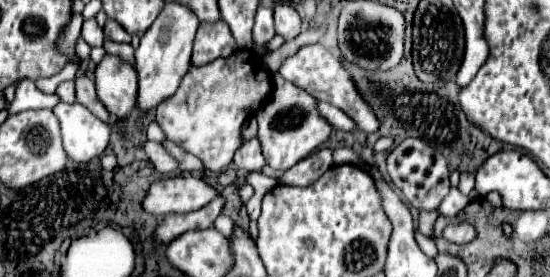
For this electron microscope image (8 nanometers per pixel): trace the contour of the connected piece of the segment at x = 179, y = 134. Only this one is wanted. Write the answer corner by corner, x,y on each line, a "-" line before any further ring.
238,49
230,57
210,61
202,67
190,67
174,95
174,113
170,97
158,105
156,123
168,139
196,155
208,171
220,173
232,163
234,153
244,145
242,125
268,101
272,93
270,79
270,71
264,71
262,59
246,49

